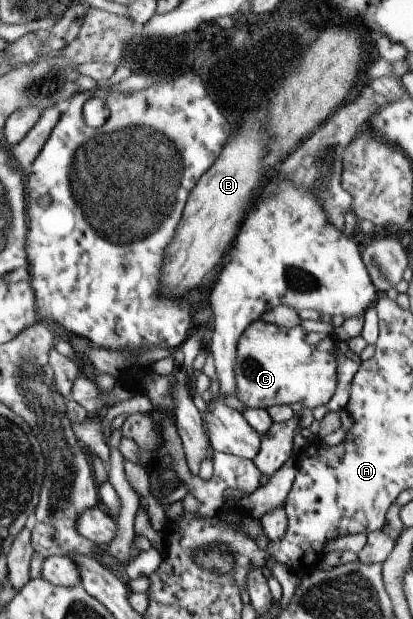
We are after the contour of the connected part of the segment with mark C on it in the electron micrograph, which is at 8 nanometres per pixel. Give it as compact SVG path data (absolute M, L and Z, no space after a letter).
M256 319L242 331L235 346L233 373L236 398L246 408L253 409L294 402L310 409L326 404L337 385L333 338L328 333L306 332L300 325L287 329Z

